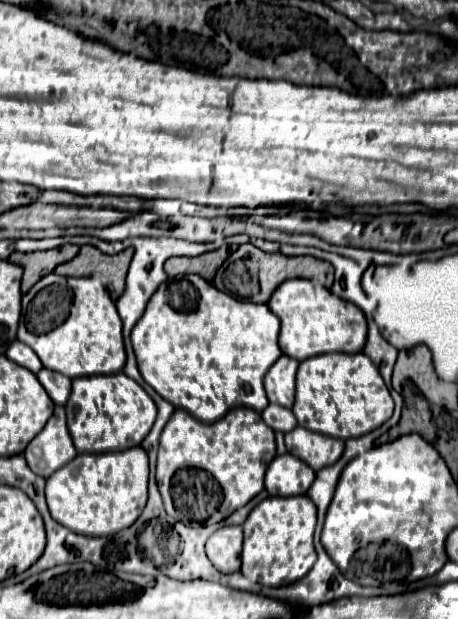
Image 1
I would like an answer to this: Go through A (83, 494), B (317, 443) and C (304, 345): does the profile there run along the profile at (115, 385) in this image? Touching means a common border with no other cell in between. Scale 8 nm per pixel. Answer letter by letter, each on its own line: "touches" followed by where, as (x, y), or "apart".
A: touches (110, 450)
B: apart
C: apart

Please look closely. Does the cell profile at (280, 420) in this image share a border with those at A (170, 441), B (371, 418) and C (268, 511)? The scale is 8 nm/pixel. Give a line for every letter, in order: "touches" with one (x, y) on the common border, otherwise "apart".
A: touches (265, 423)
B: touches (294, 415)
C: apart

